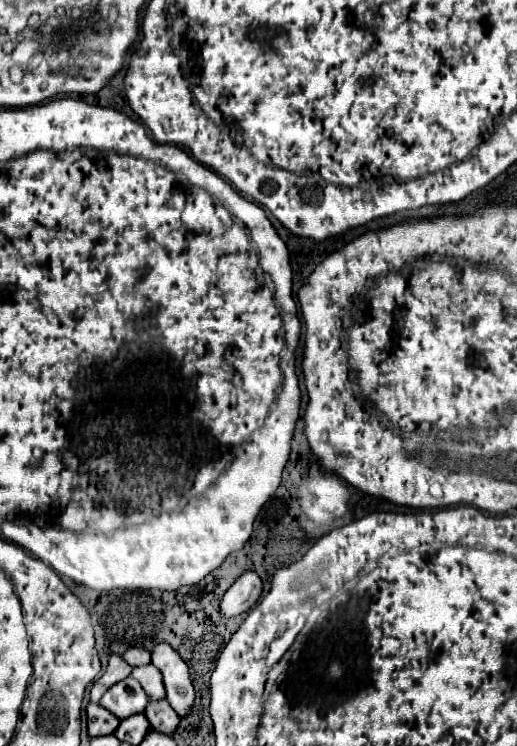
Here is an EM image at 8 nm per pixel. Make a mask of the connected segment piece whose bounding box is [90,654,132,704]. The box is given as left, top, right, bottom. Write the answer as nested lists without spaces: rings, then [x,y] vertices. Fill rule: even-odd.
[[[112,654],[110,660],[108,660],[106,672],[94,682],[94,686],[92,686],[92,690],[90,690],[90,700],[98,704],[100,698],[102,698],[102,694],[104,694],[110,686],[114,686],[116,682],[124,680],[130,672],[132,672],[132,668],[130,668],[118,654]]]

